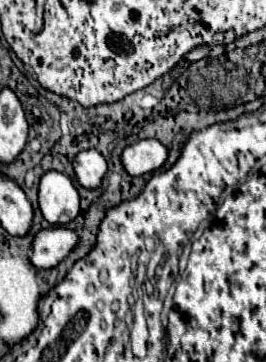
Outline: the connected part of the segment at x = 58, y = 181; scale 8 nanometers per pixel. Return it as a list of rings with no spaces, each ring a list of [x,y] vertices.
[[[43,173],[39,181],[37,201],[45,221],[51,225],[65,225],[79,215],[79,193],[65,173]]]

